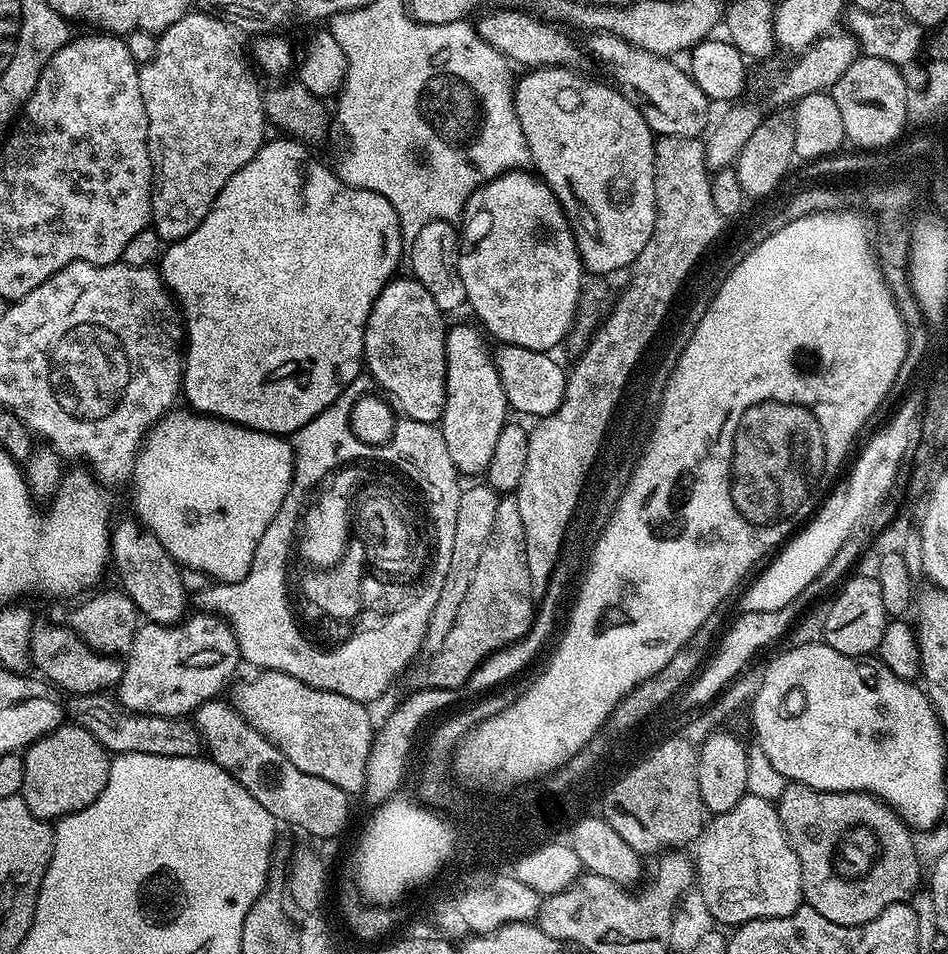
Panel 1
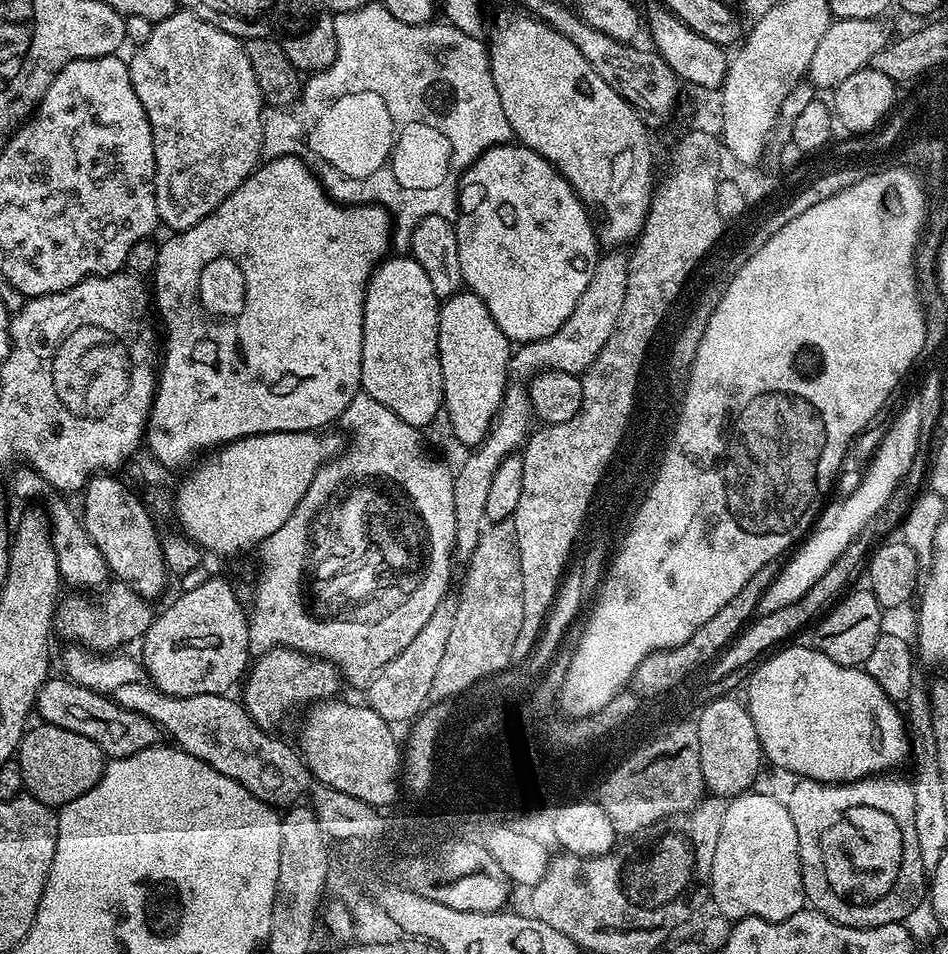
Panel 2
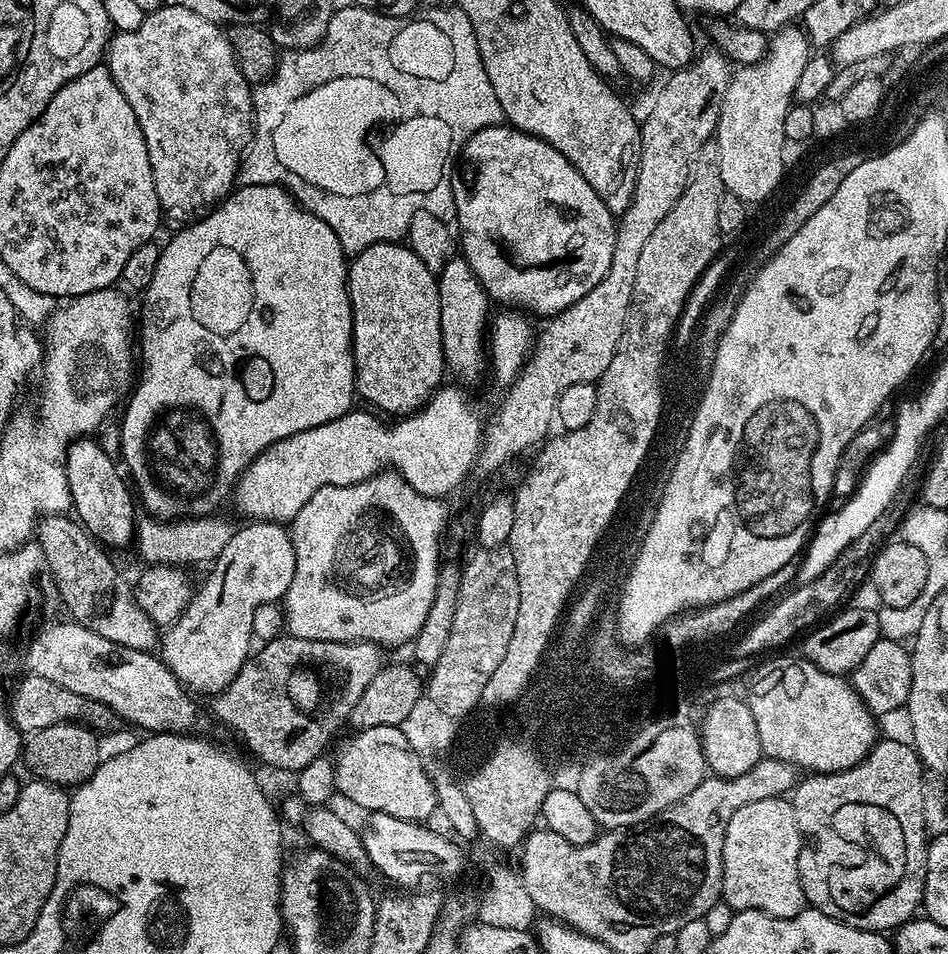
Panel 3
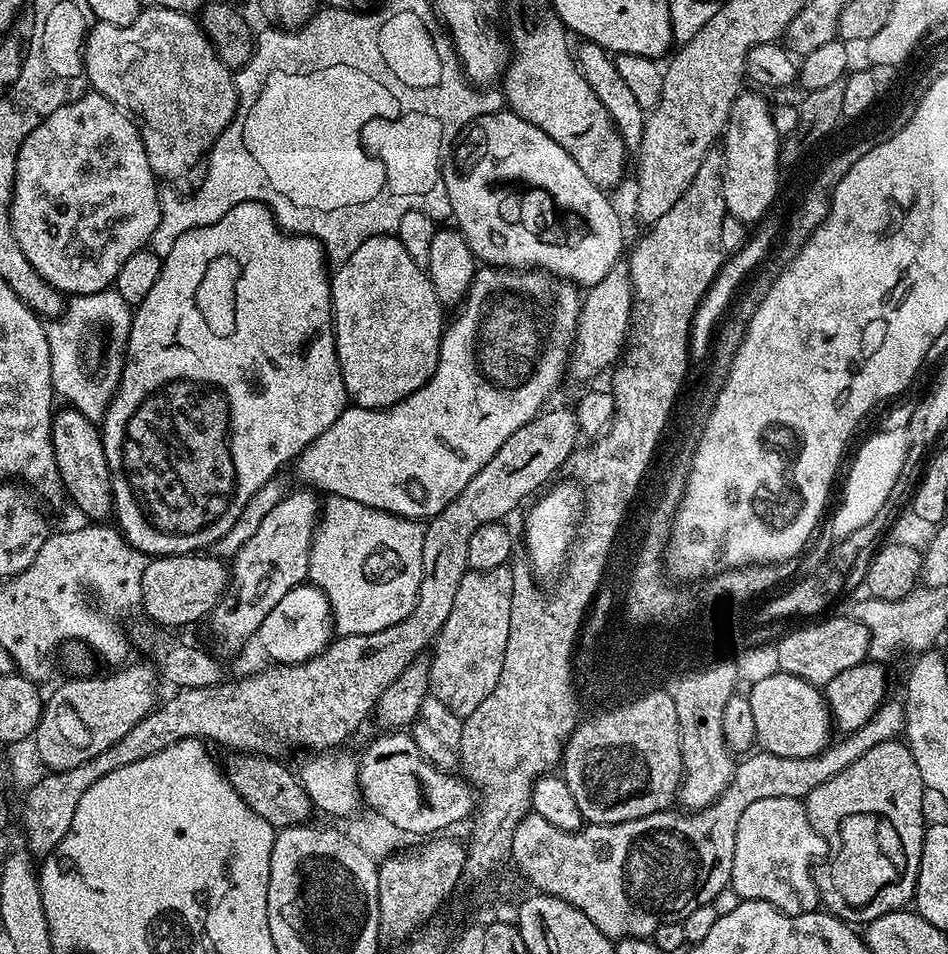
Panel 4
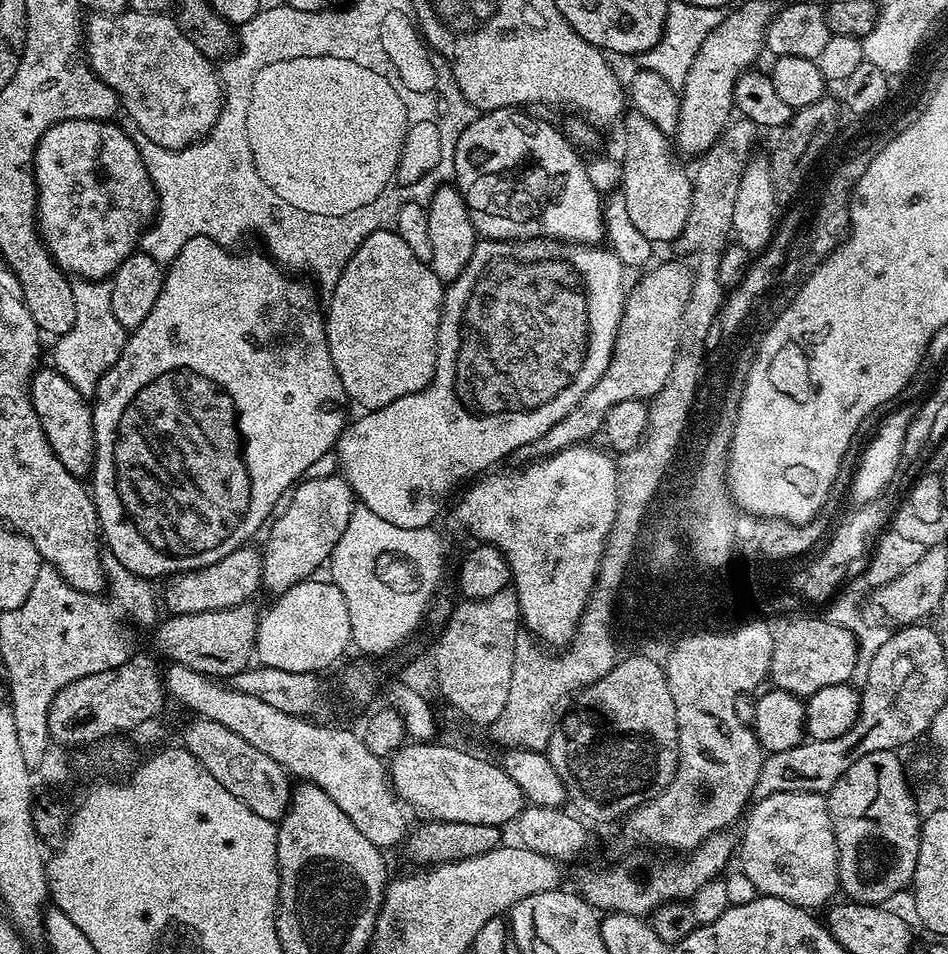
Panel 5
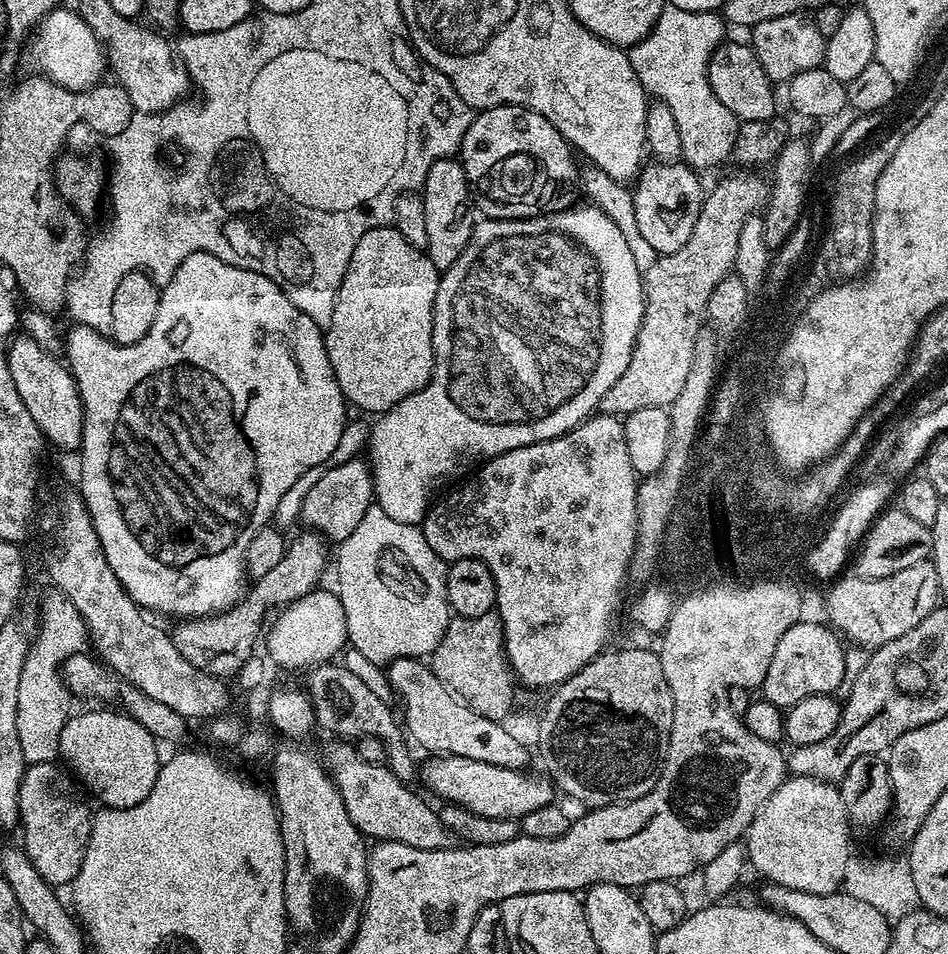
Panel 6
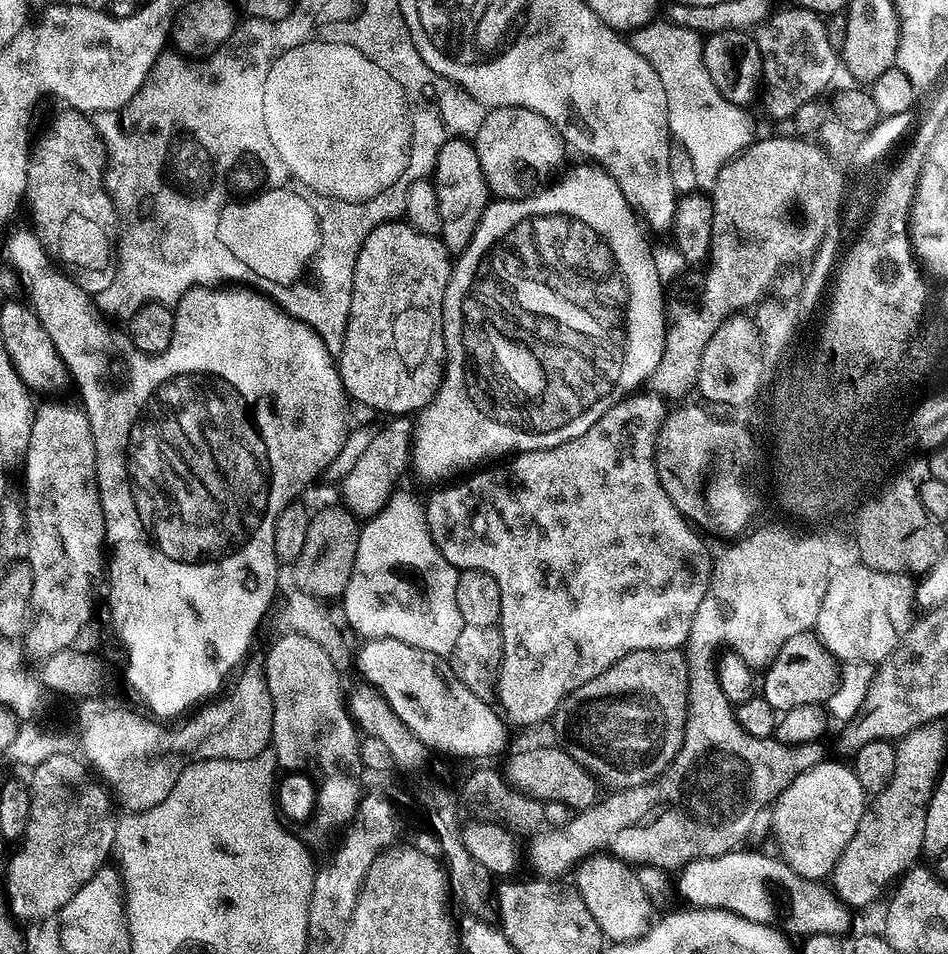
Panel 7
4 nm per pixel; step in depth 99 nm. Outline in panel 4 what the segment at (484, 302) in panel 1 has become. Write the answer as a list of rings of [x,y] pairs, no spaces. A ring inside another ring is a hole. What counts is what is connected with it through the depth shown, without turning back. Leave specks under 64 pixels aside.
[[[511,110],[479,116],[455,137],[450,151],[442,171],[454,224],[481,265],[550,272],[577,286],[591,286],[602,282],[612,267],[621,263],[625,255],[624,224],[608,201],[609,193],[594,186],[578,162],[526,118],[518,118]]]

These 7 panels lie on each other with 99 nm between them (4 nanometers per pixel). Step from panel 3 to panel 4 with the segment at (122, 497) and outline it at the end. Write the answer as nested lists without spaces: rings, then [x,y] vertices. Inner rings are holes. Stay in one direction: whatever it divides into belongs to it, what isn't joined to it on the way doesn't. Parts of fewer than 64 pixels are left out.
[[[64,406],[64,409],[61,412],[59,409],[52,418],[52,445],[54,462],[58,466],[67,499],[72,499],[77,510],[88,516],[84,518],[89,521],[107,521],[113,515],[112,483],[101,429],[77,408]]]

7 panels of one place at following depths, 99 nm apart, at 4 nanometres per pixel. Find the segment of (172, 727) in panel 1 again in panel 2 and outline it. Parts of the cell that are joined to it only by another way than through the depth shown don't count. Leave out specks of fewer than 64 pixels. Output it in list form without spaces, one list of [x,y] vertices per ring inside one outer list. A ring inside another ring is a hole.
[[[49,678],[36,695],[35,715],[45,724],[53,724],[62,730],[82,734],[90,738],[104,752],[105,757],[121,760],[130,754],[138,754],[147,748],[155,748],[161,743],[162,733],[155,722],[134,710],[123,708],[111,696],[87,689],[67,678]]]

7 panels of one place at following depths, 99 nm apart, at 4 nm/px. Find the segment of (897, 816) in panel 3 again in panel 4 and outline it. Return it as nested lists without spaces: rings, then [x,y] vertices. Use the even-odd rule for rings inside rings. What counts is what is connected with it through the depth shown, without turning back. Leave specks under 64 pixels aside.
[[[900,738],[890,742],[878,742],[878,746],[873,746],[871,750],[866,750],[866,754],[862,754],[862,758],[858,758],[858,762],[850,762],[850,766],[846,766],[846,770],[842,770],[842,774],[834,774],[834,778],[830,778],[830,782],[822,782],[822,786],[816,787],[815,790],[810,790],[810,794],[804,800],[804,809],[810,818],[810,826],[814,826],[814,830],[823,838],[827,848],[824,861],[821,861],[815,867],[813,876],[816,889],[819,890],[821,903],[827,911],[843,920],[845,924],[867,926],[870,922],[874,922],[874,918],[882,918],[882,914],[907,909],[913,903],[926,827],[924,796],[926,797],[926,789],[922,782],[922,774],[918,774],[918,762],[914,762],[914,754],[908,749],[907,743]]]

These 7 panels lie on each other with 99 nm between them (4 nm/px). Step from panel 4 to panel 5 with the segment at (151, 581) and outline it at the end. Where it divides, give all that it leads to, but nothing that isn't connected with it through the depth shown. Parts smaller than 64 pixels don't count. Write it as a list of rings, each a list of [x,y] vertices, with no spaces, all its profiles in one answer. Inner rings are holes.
[[[245,546],[235,548],[230,554],[226,554],[226,558],[222,558],[218,562],[214,562],[205,568],[197,568],[194,572],[177,572],[176,575],[167,577],[163,581],[164,596],[162,592],[162,604],[169,609],[171,615],[181,616],[182,614],[202,614],[203,612],[213,612],[214,610],[226,610],[233,608],[239,604],[251,601],[252,595],[262,588],[262,552],[259,547]]]

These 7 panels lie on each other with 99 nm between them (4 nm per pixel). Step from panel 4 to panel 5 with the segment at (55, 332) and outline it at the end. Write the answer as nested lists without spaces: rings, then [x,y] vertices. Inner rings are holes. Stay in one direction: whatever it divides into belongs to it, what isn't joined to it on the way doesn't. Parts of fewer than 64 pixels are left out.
[[[77,279],[72,284],[74,294],[74,326],[55,341],[51,363],[57,372],[85,398],[95,393],[98,382],[118,362],[122,347],[122,332],[110,310],[111,283]]]

